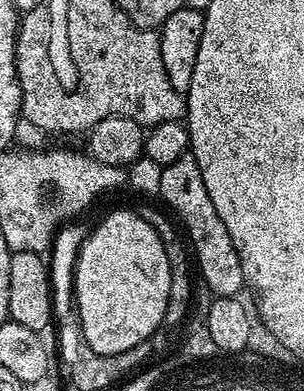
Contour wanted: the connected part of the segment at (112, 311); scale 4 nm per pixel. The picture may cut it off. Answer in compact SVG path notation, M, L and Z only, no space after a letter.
M118 208L95 226L94 233L83 239L76 257L73 282L78 323L82 325L88 346L92 346L96 354L120 354L121 351L132 350L132 346L147 343L151 339L149 336L158 327L163 327L170 293L170 263L164 242L160 242L160 234L156 234L141 211L129 212L126 208Z

